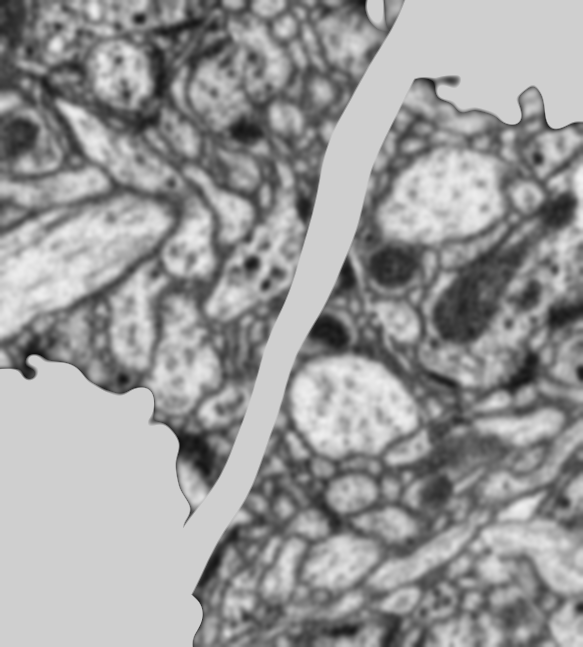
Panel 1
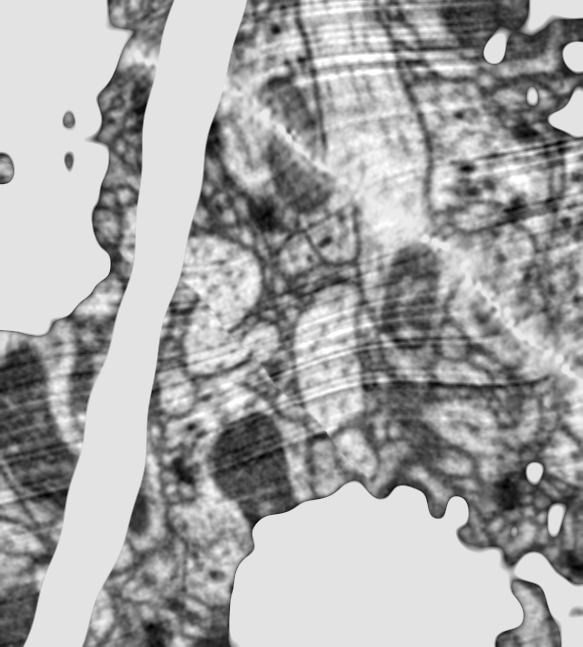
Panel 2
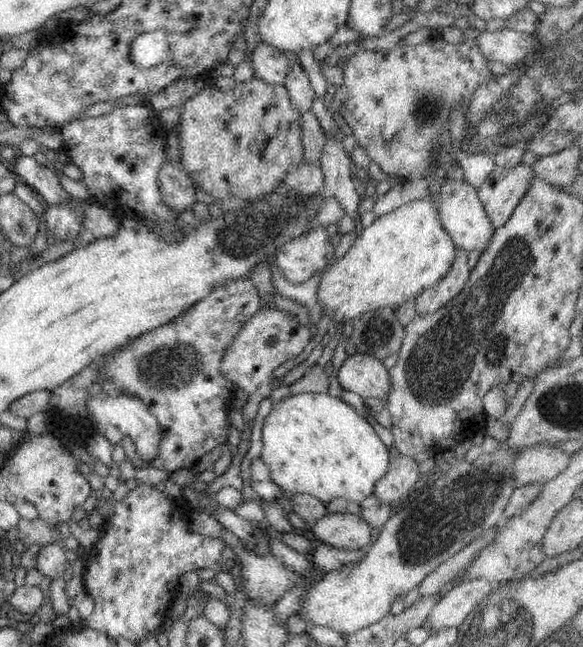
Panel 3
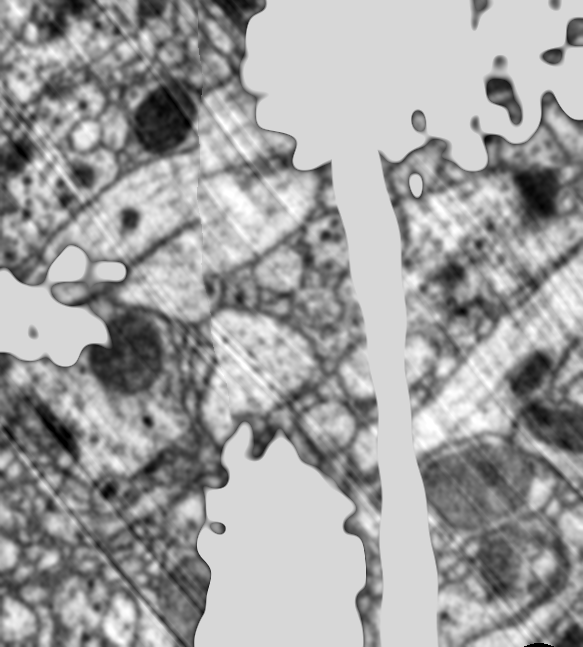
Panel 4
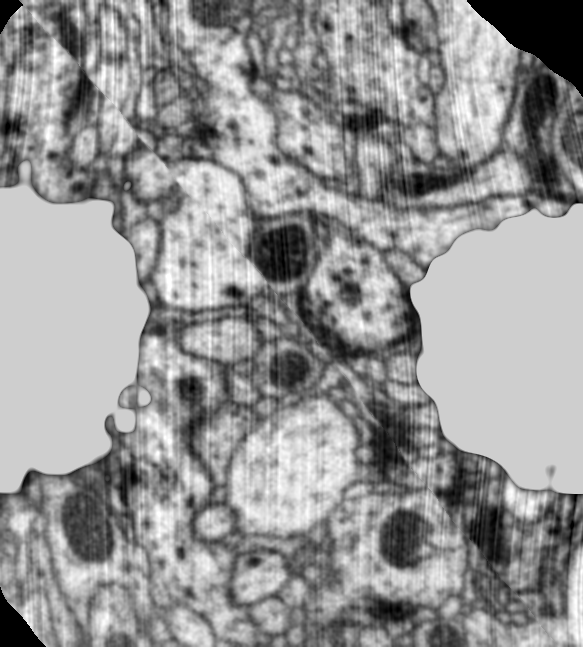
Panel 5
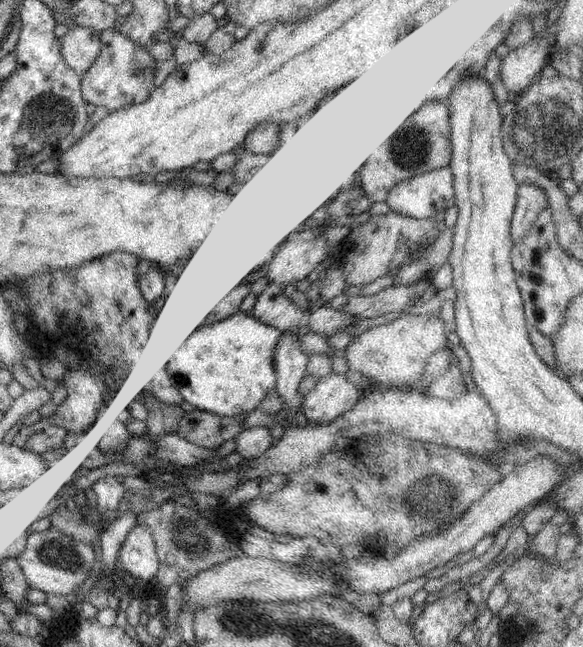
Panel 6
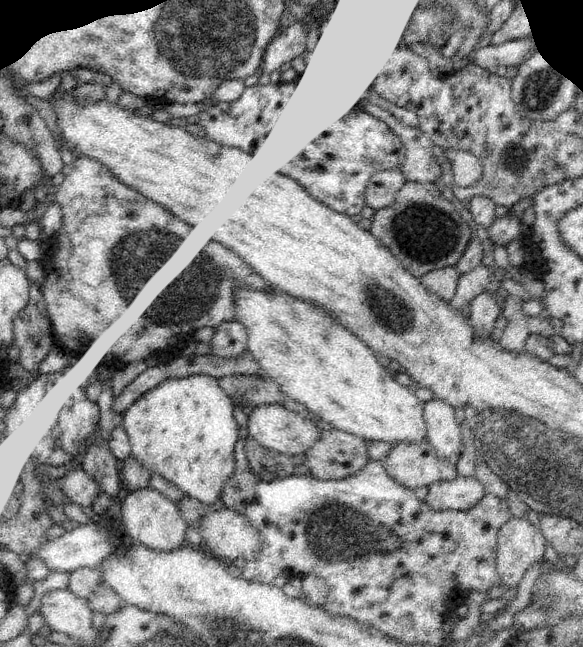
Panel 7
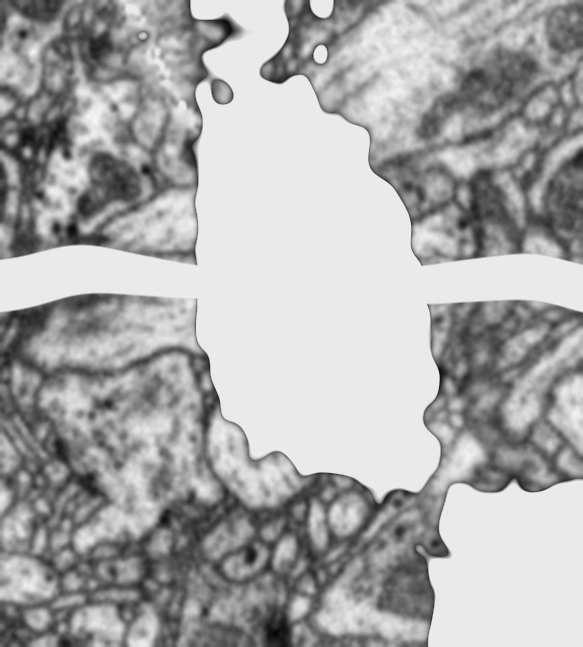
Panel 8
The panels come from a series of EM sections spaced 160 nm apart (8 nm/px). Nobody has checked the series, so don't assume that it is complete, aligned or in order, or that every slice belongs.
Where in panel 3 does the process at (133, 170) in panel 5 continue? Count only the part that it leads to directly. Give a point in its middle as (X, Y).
(348, 531)

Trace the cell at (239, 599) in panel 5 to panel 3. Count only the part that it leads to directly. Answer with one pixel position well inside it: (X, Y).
(503, 192)

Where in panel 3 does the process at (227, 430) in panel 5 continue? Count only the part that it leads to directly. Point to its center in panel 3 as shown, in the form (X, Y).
(445, 289)

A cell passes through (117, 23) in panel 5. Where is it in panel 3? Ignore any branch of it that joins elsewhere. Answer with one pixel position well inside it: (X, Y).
(268, 575)

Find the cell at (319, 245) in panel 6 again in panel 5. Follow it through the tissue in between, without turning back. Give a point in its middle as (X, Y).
(233, 339)

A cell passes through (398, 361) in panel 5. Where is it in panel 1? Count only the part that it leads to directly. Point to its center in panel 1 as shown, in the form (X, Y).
(284, 117)

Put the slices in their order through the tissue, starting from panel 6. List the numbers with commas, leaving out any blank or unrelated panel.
6, 8, 4, 7, 2, 3, 1, 5

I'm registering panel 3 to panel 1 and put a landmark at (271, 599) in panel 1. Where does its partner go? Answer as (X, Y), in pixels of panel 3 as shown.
(233, 631)

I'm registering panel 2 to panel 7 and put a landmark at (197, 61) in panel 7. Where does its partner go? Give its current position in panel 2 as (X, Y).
(461, 25)

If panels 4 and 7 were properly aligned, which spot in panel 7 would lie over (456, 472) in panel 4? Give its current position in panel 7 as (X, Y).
(174, 638)

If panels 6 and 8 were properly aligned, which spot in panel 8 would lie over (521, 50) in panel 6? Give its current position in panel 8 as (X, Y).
(541, 96)

